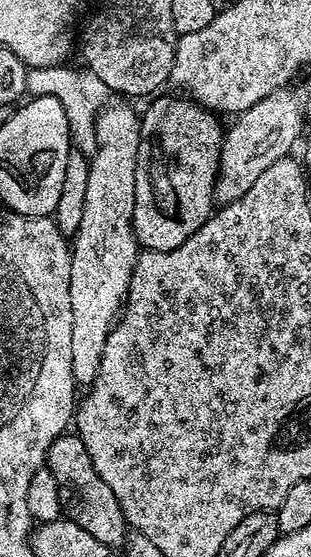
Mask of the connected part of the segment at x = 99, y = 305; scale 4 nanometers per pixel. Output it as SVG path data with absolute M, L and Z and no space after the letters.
M111 100L105 107L99 108L94 120L92 141L94 145L98 144L98 150L90 157L84 219L80 219L80 227L72 238L70 254L72 371L75 382L82 387L93 383L98 373L104 343L123 312L126 292L140 252L134 237L132 207L142 123L139 114L134 114L125 100L114 100L118 101Z

